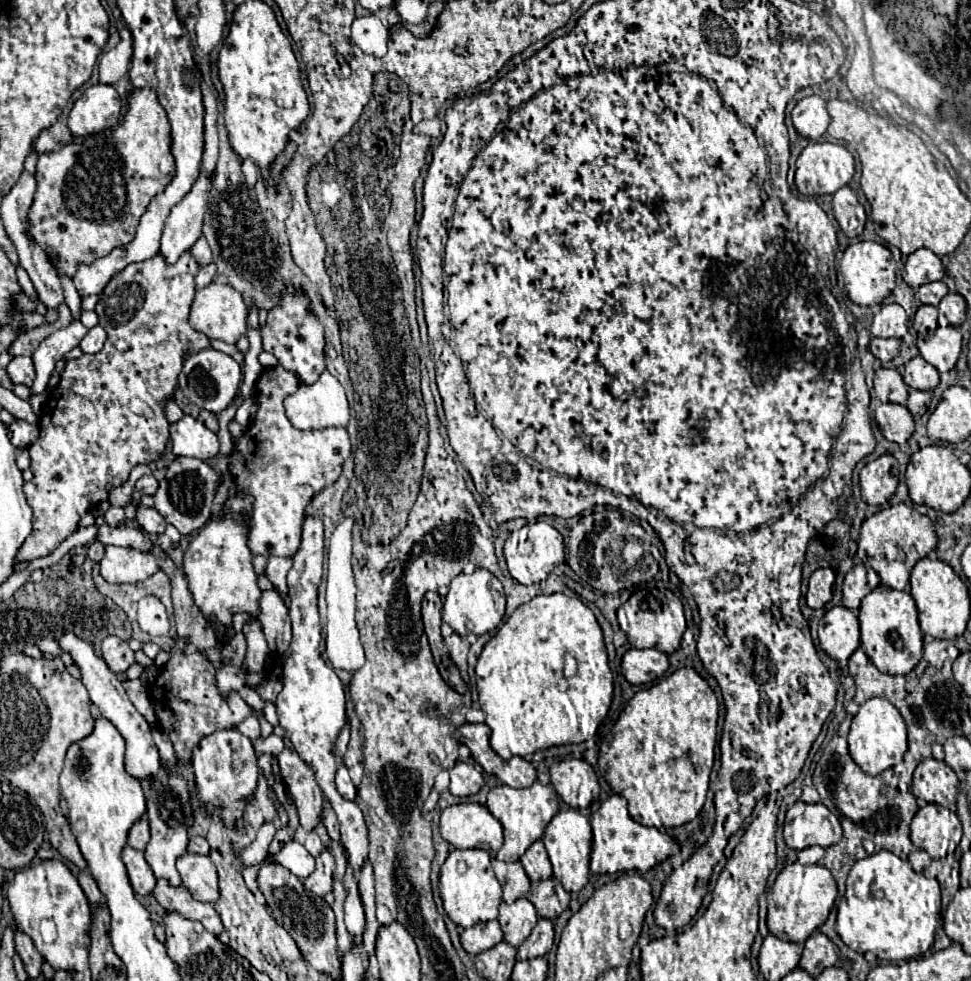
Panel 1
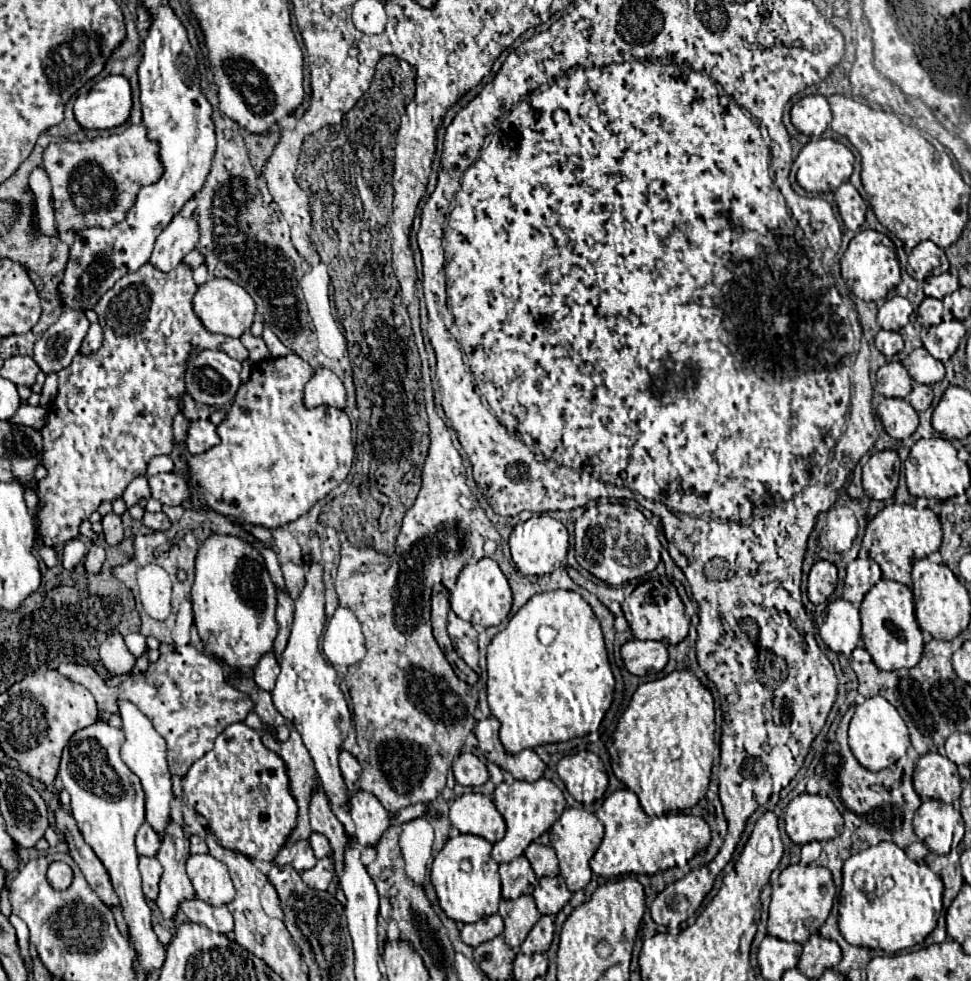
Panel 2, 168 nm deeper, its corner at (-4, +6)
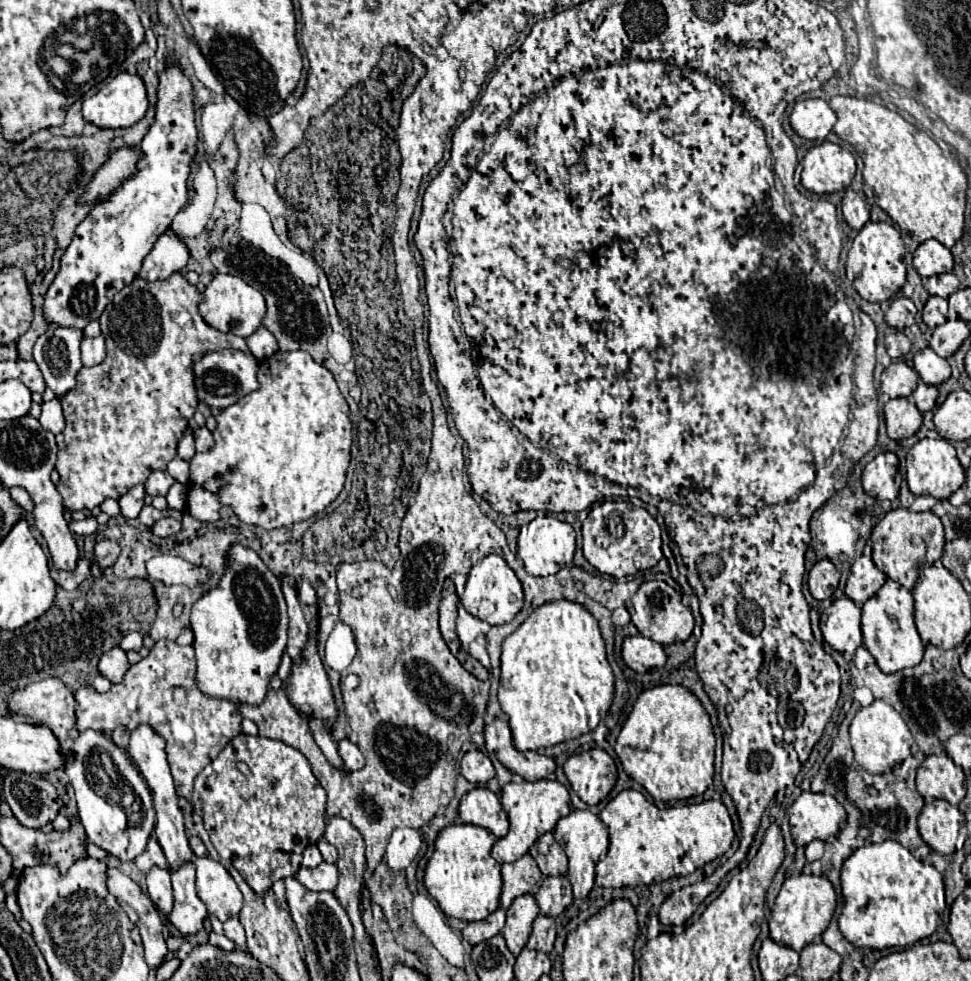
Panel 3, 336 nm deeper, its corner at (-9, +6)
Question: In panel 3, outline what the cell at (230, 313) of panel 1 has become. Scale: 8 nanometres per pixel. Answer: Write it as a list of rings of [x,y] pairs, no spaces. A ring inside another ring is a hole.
[[[216,275],[212,283],[206,287],[204,299],[200,303],[200,315],[208,325],[238,337],[252,335],[260,327],[264,313],[266,313],[264,297],[254,287],[250,287],[240,277],[234,277],[234,275]]]

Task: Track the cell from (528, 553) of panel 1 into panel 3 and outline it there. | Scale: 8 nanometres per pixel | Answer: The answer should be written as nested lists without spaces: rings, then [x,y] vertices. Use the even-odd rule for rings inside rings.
[[[538,515],[534,521],[524,525],[518,535],[518,557],[524,561],[524,567],[530,575],[556,575],[564,565],[572,563],[576,549],[576,535],[574,529],[552,515]]]

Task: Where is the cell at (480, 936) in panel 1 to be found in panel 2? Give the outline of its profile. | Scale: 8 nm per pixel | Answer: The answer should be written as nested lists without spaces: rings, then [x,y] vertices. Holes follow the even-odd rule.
[[[499,913],[491,915],[491,917],[485,917],[477,923],[471,923],[471,925],[463,925],[461,929],[461,941],[471,945],[471,947],[477,947],[485,941],[491,941],[493,937],[501,935],[503,933],[503,919]]]

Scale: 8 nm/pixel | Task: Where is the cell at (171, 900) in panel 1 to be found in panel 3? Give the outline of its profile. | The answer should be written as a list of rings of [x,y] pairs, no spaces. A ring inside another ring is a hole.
[[[208,915],[208,921],[214,929],[214,933],[220,933],[220,935],[226,935],[228,939],[232,939],[236,943],[236,947],[240,947],[242,951],[248,951],[246,949],[246,937],[244,937],[244,927],[240,925],[238,921],[238,915],[232,915],[228,921],[218,921],[218,917],[214,915]]]

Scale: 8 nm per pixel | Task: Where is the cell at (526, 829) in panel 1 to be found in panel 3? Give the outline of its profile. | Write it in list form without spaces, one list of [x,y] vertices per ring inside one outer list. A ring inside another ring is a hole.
[[[540,779],[540,781],[522,781],[522,783],[508,783],[504,785],[500,793],[500,801],[504,811],[508,813],[510,819],[510,831],[506,837],[498,839],[492,847],[492,857],[498,863],[508,863],[516,861],[522,855],[528,853],[528,849],[534,845],[534,841],[552,831],[556,821],[560,817],[566,817],[570,813],[570,793],[560,781],[550,781],[550,779]]]

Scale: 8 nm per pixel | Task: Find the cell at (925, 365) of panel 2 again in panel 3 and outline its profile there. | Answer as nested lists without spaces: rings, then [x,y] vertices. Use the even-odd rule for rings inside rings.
[[[930,347],[914,355],[914,369],[920,375],[920,379],[928,385],[940,385],[950,377],[948,361],[938,357]]]

